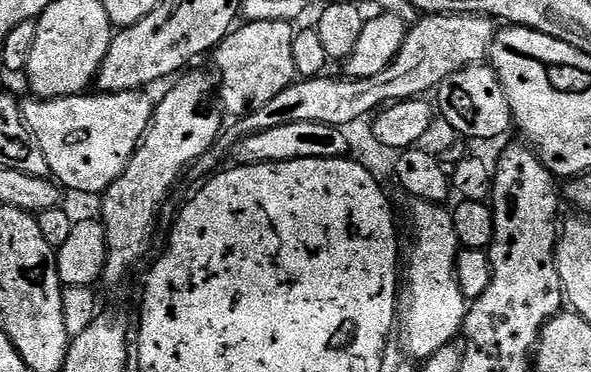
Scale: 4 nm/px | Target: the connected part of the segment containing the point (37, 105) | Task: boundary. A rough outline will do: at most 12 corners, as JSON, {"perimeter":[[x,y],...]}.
{"perimeter":[[100,92],[23,101],[57,184],[103,194],[154,100]]}

